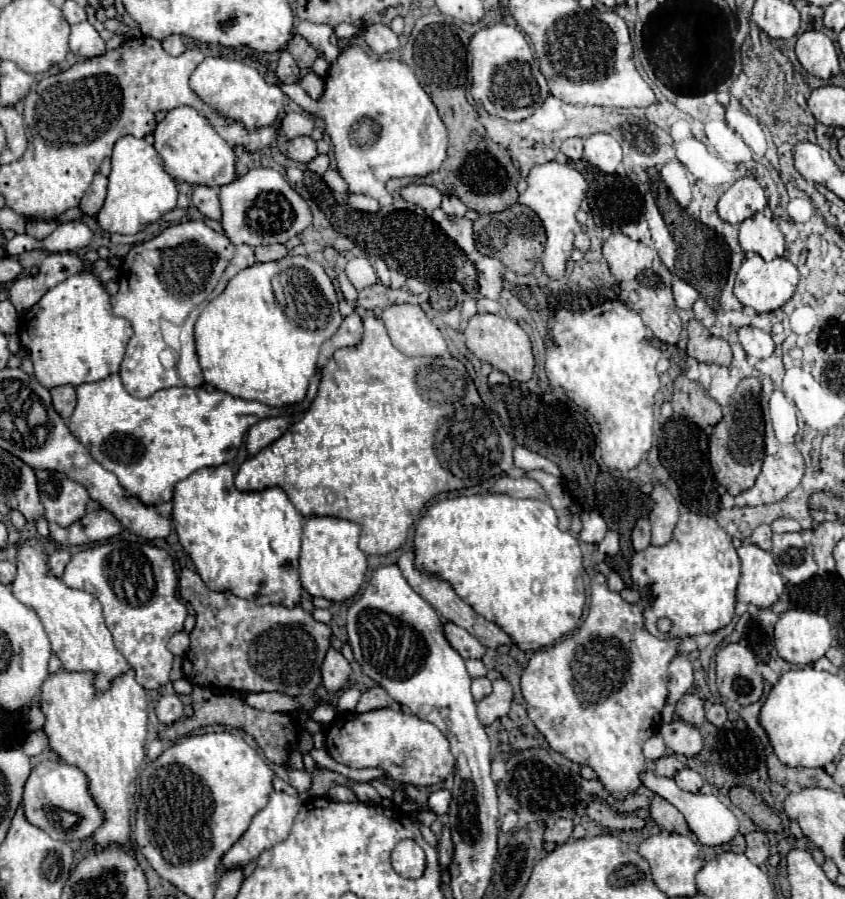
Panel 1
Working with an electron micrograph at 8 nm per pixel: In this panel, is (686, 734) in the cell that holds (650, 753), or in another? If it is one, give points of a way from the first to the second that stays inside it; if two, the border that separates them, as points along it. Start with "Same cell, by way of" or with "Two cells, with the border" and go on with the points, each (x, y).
Two cells, with the border (659, 732), (661, 734), (661, 737), (663, 737), (663, 741), (665, 741), (665, 745), (668, 747), (668, 751)

